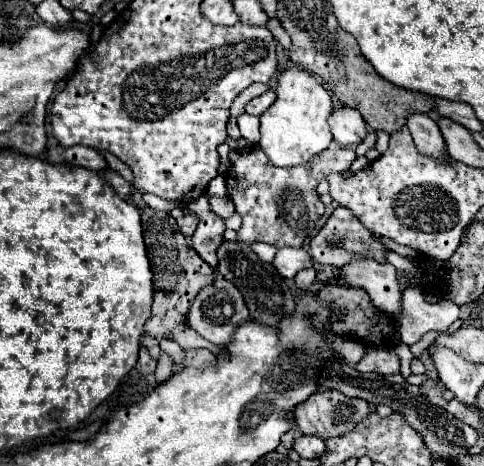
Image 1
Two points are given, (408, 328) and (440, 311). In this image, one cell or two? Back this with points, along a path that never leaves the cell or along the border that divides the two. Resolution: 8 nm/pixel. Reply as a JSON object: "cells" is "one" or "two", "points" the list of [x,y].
{"cells":"one","points":[[424,325]]}

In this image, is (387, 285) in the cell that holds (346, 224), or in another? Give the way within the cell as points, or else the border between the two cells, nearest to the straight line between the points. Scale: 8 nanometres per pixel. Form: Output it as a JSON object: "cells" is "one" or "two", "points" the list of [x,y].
{"cells":"two","points":[[334,269],[344,267],[354,257],[369,257],[382,263],[386,261]]}

